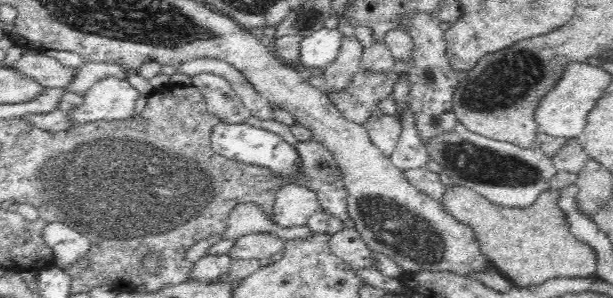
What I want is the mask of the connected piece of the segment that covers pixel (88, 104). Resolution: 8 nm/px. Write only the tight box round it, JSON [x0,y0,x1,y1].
[70,76,140,124]

